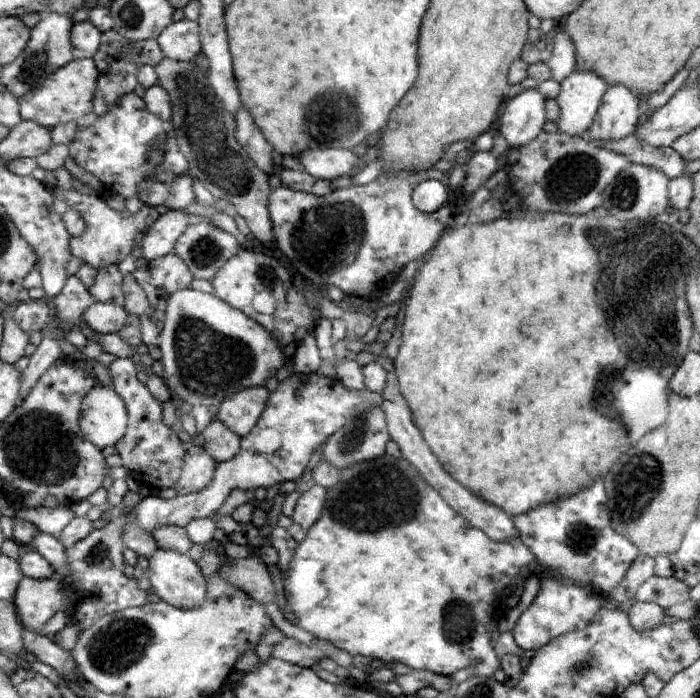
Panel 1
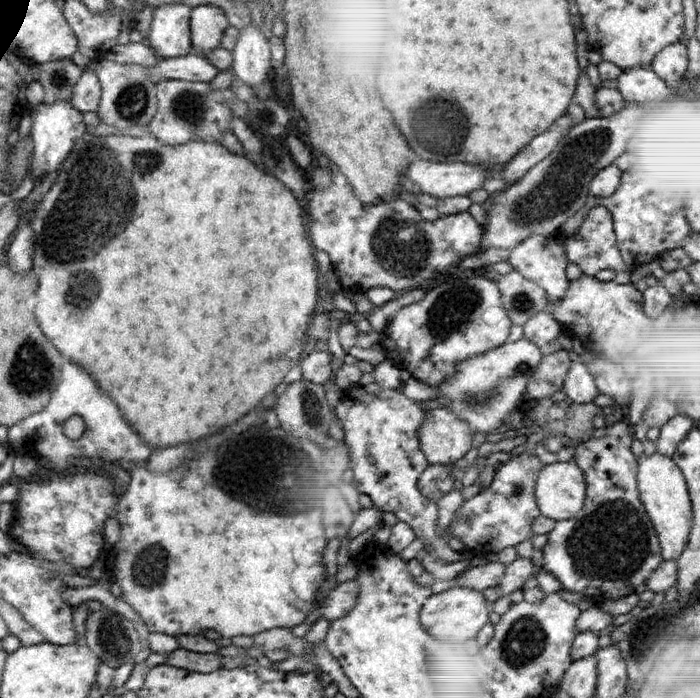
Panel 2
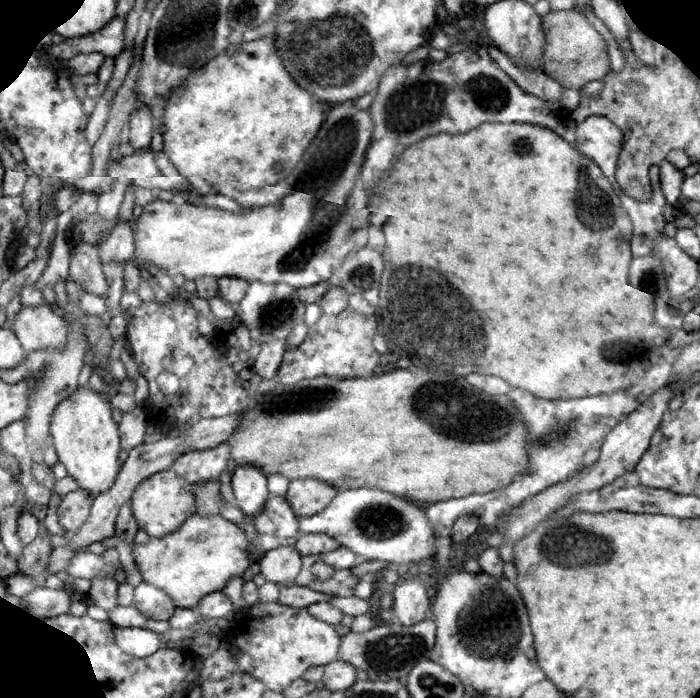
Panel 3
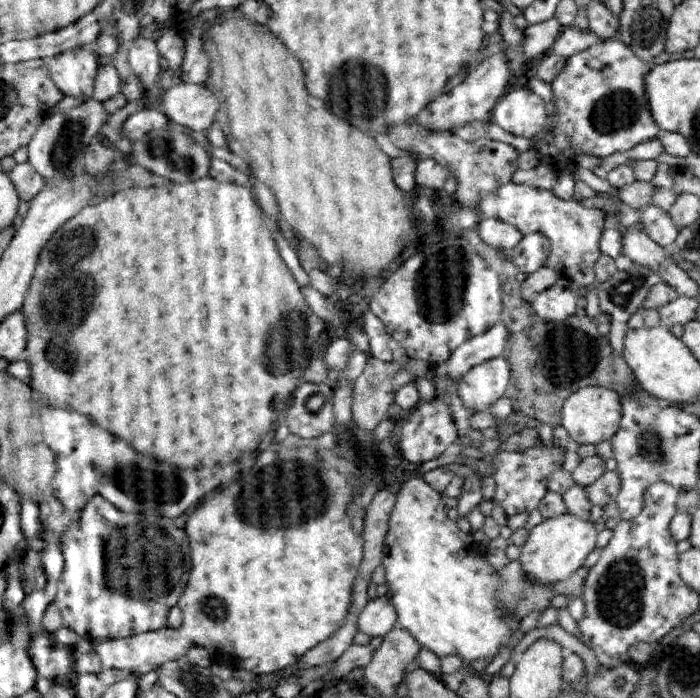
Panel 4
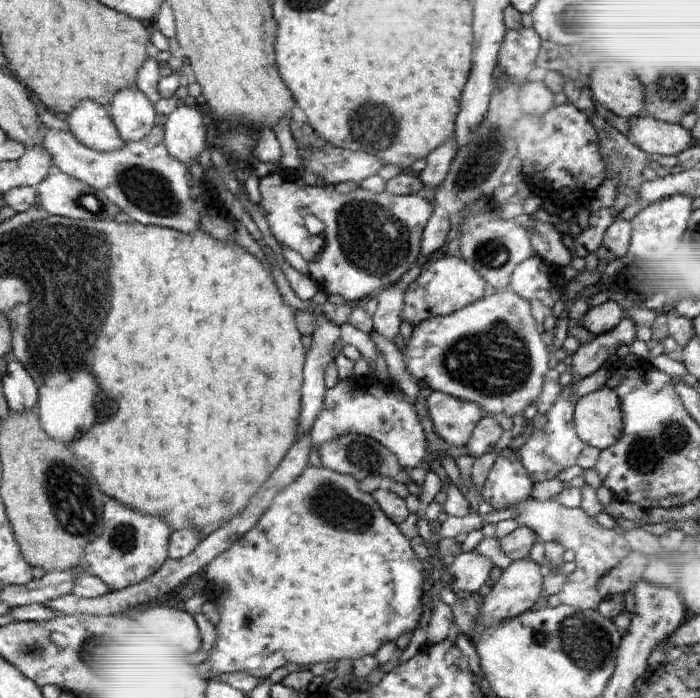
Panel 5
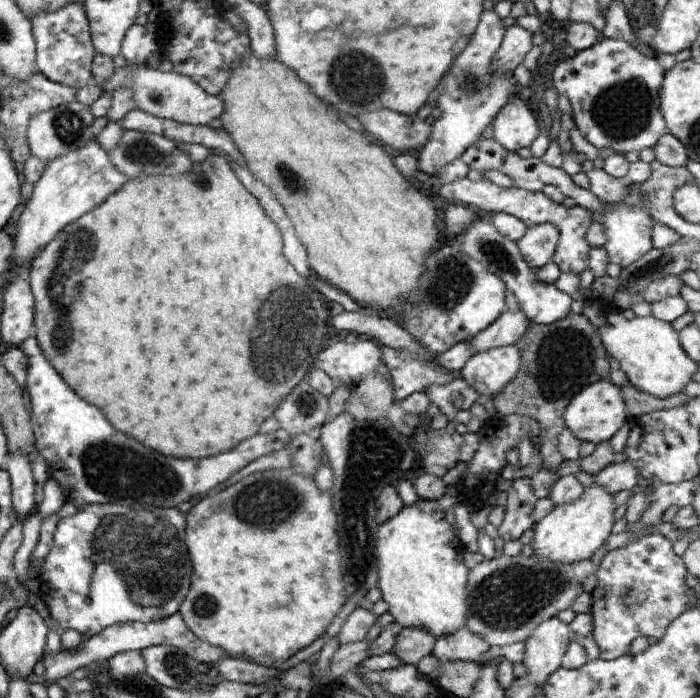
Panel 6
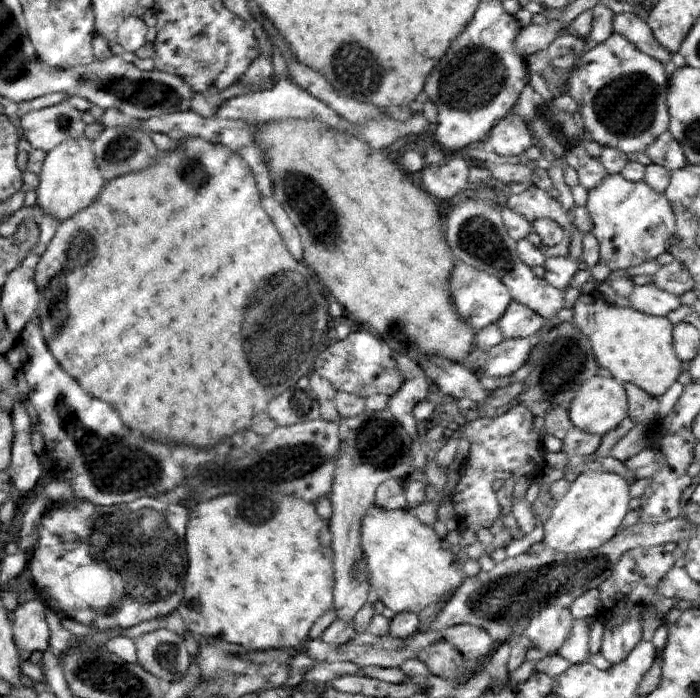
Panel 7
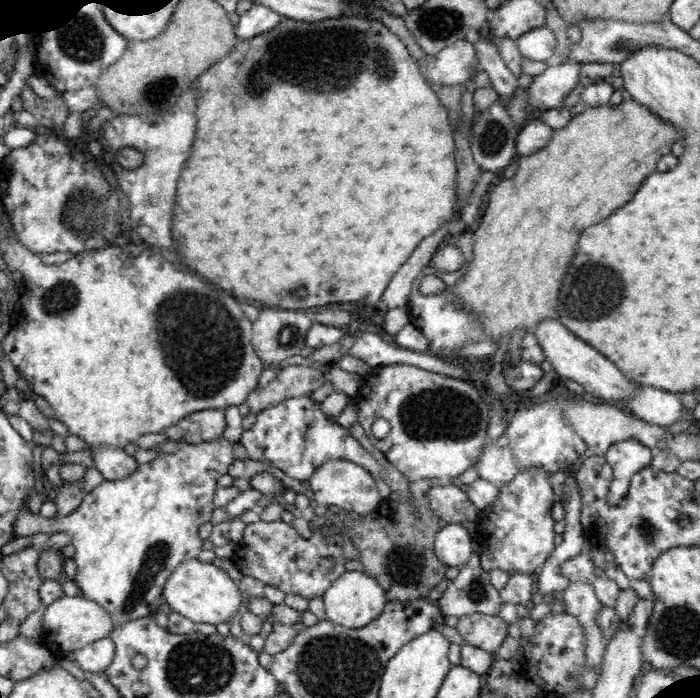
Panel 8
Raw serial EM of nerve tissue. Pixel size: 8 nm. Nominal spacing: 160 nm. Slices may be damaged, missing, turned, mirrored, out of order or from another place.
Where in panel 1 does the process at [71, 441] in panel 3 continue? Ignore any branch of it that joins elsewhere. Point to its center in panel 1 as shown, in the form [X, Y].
[176, 578]

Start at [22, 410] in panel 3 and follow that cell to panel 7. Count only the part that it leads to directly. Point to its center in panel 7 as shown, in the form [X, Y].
[677, 585]

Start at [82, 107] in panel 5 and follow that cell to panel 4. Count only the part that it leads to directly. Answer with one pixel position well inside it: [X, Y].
[74, 72]

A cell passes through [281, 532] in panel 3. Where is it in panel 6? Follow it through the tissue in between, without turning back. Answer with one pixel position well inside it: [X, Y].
[512, 325]

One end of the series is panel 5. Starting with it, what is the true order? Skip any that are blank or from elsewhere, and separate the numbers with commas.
5, 1, 2, 8, 4, 6, 7, 3

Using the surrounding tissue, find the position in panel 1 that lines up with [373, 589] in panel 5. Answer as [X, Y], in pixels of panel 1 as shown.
[326, 589]

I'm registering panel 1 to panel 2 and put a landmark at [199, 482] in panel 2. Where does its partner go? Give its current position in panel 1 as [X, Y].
[450, 523]

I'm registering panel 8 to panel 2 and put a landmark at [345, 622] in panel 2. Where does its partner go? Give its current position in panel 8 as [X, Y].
[123, 500]

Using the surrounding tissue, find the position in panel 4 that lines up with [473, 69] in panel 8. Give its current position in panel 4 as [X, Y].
[115, 153]

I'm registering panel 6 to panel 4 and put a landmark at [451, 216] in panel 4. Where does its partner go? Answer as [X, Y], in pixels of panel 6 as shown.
[451, 216]

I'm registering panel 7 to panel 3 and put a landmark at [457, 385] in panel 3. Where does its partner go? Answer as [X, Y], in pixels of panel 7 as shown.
[312, 256]

